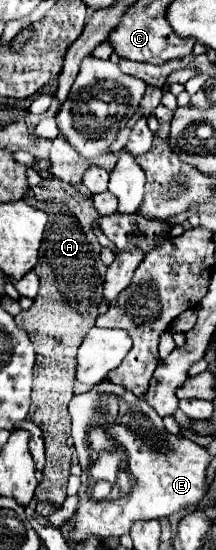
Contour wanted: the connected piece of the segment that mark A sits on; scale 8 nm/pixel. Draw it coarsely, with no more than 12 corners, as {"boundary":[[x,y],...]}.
{"boundary":[[92,201],[30,203],[50,223],[40,291],[16,323],[36,345],[28,419],[46,439],[38,501],[62,505],[76,351],[106,265]]}

